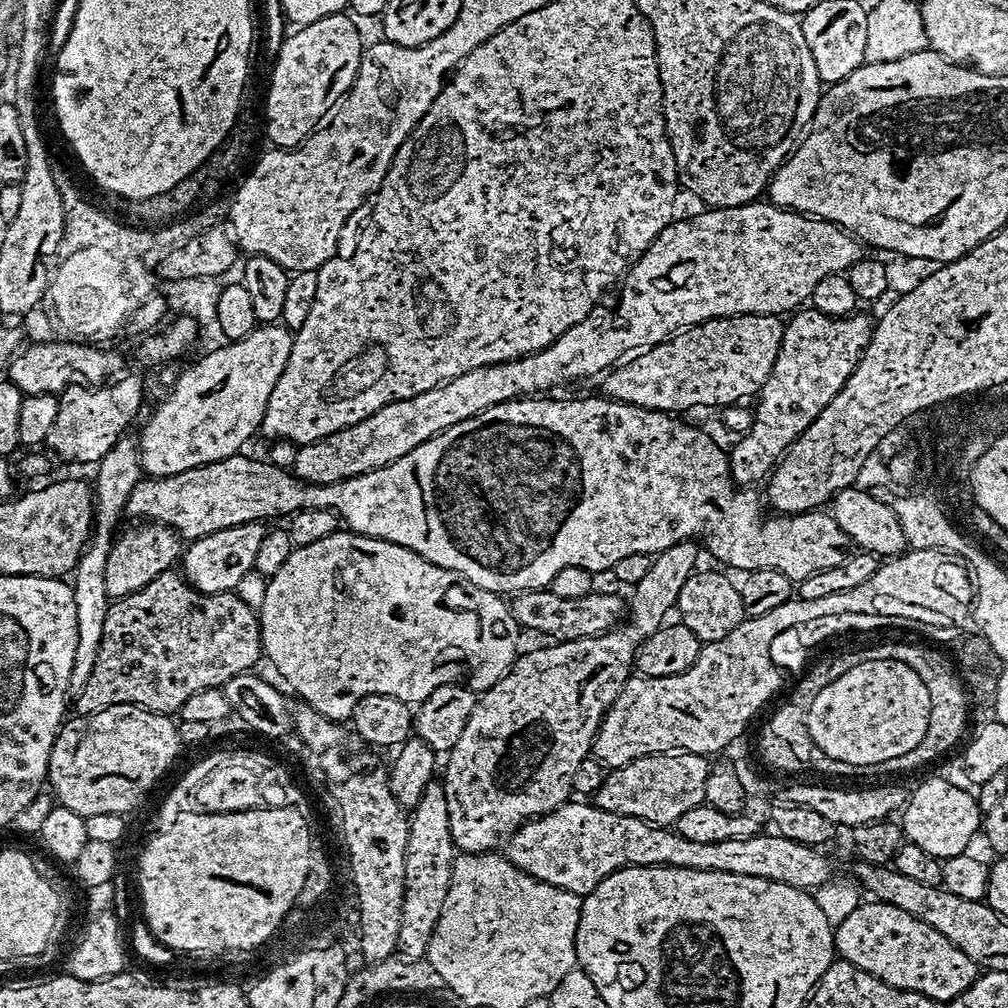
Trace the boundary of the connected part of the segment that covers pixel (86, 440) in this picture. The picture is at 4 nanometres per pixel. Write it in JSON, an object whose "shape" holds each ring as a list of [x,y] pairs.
{"shape":[[[136,376],[125,380],[113,379],[99,386],[85,383],[72,384],[59,393],[56,401],[54,422],[50,425],[50,434],[46,448],[53,457],[61,456],[72,464],[95,466],[112,447],[125,435],[128,423],[140,412],[140,403],[144,400],[144,384]]]}

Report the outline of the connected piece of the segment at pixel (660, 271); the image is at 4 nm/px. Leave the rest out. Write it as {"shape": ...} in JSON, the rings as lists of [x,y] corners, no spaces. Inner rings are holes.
{"shape":[[[771,202],[760,203],[743,204],[737,208],[708,208],[700,210],[704,212],[689,220],[673,219],[628,269],[623,277],[624,285],[620,288],[620,301],[616,308],[593,307],[592,313],[582,318],[582,322],[570,326],[566,334],[542,350],[504,364],[487,364],[463,372],[414,398],[392,400],[354,426],[338,430],[313,444],[299,445],[295,475],[309,484],[336,484],[351,476],[361,476],[364,472],[373,472],[376,468],[392,464],[431,436],[445,432],[450,426],[490,406],[507,400],[548,394],[551,388],[560,388],[563,384],[572,384],[587,376],[599,377],[617,367],[629,354],[653,348],[669,336],[675,336],[681,329],[715,320],[718,316],[780,316],[791,313],[811,301],[814,286],[818,286],[822,278],[847,273],[849,266],[861,259],[860,241],[844,228],[828,220],[817,220],[815,216],[794,212],[791,208],[779,208]]]}

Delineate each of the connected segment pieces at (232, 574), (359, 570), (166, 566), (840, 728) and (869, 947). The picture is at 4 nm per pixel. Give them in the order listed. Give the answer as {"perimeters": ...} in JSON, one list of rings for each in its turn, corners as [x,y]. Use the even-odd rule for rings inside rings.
{"perimeters":[[[[260,522],[239,524],[191,541],[182,552],[182,575],[185,581],[199,592],[233,591],[245,574],[255,569],[258,545],[261,544],[265,531],[265,525]]],[[[337,530],[318,542],[310,542],[310,546],[293,548],[290,558],[286,558],[286,562],[282,562],[279,570],[268,580],[266,598],[258,610],[263,655],[276,667],[277,674],[300,695],[299,699],[303,703],[318,710],[318,714],[337,722],[347,721],[351,717],[352,707],[362,698],[366,698],[366,694],[390,694],[390,698],[398,698],[409,706],[421,704],[427,696],[434,694],[434,690],[438,690],[438,686],[447,684],[464,684],[473,692],[483,694],[488,688],[494,687],[511,668],[512,661],[518,655],[516,643],[519,642],[522,632],[512,616],[509,601],[503,595],[487,592],[477,584],[461,583],[460,593],[456,596],[460,604],[448,604],[448,595],[456,583],[458,577],[455,572],[431,564],[414,550],[392,544],[388,540],[362,536],[351,530]]],[[[136,522],[133,528],[125,527],[112,542],[110,558],[106,558],[104,582],[109,598],[129,596],[142,590],[158,574],[169,571],[182,552],[182,540],[172,528],[155,522]]],[[[867,660],[853,668],[847,668],[841,676],[833,676],[831,680],[823,685],[824,688],[809,703],[806,708],[806,736],[815,747],[820,748],[829,756],[838,762],[850,762],[854,766],[866,766],[867,764],[881,764],[890,758],[898,758],[902,754],[910,754],[910,750],[914,750],[914,746],[918,746],[918,742],[922,742],[922,738],[926,734],[926,726],[930,718],[930,694],[926,694],[926,686],[922,682],[922,678],[918,678],[918,674],[914,674],[914,670],[910,670],[910,666],[906,666],[897,660]]],[[[861,903],[846,922],[835,925],[834,948],[839,959],[848,960],[891,988],[917,992],[941,1002],[951,1002],[974,983],[976,964],[938,930],[896,905],[869,903]]]]}

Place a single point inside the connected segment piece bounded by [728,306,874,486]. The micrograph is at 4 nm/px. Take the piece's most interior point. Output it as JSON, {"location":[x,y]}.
{"location":[819,350]}

